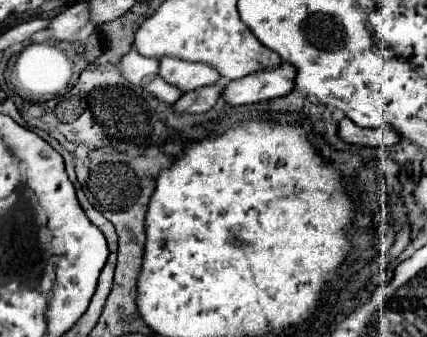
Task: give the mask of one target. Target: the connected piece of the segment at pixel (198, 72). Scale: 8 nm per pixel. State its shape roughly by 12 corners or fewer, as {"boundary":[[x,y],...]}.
{"boundary":[[160,59],[160,75],[184,93],[220,81],[216,67]]}

